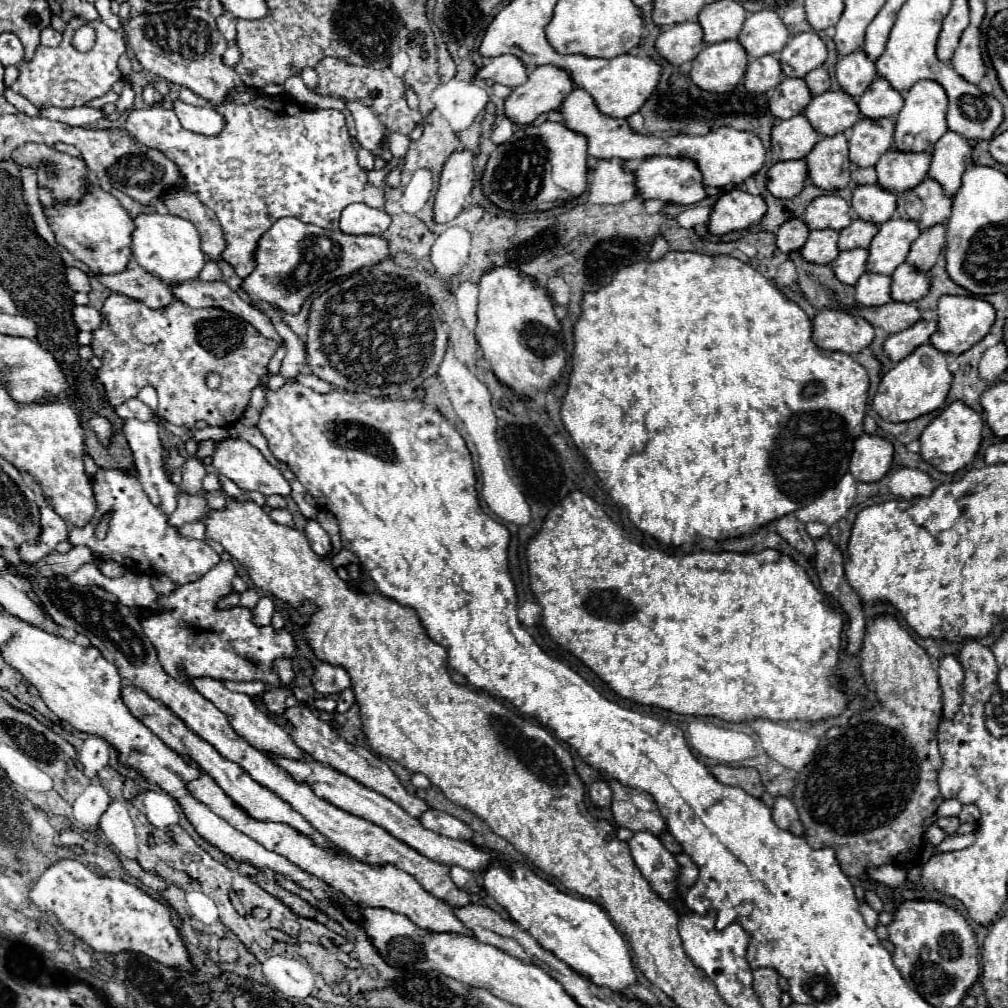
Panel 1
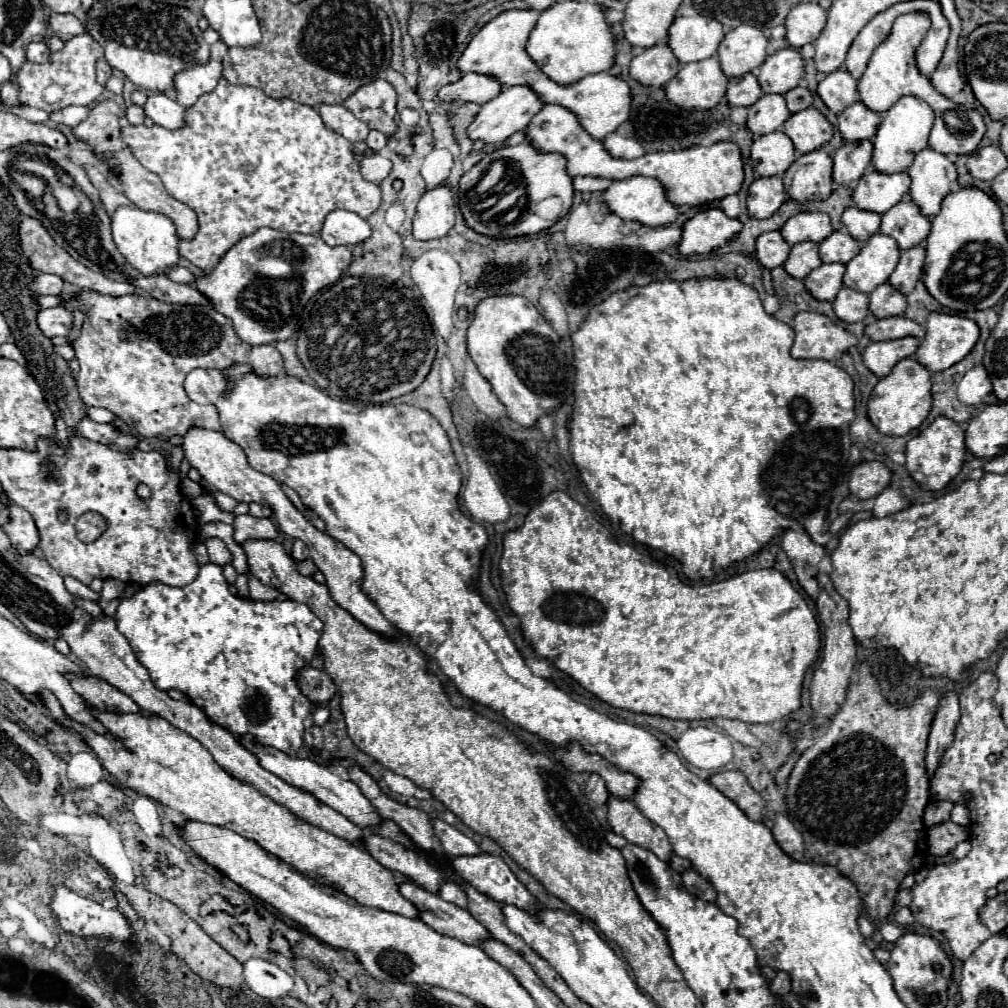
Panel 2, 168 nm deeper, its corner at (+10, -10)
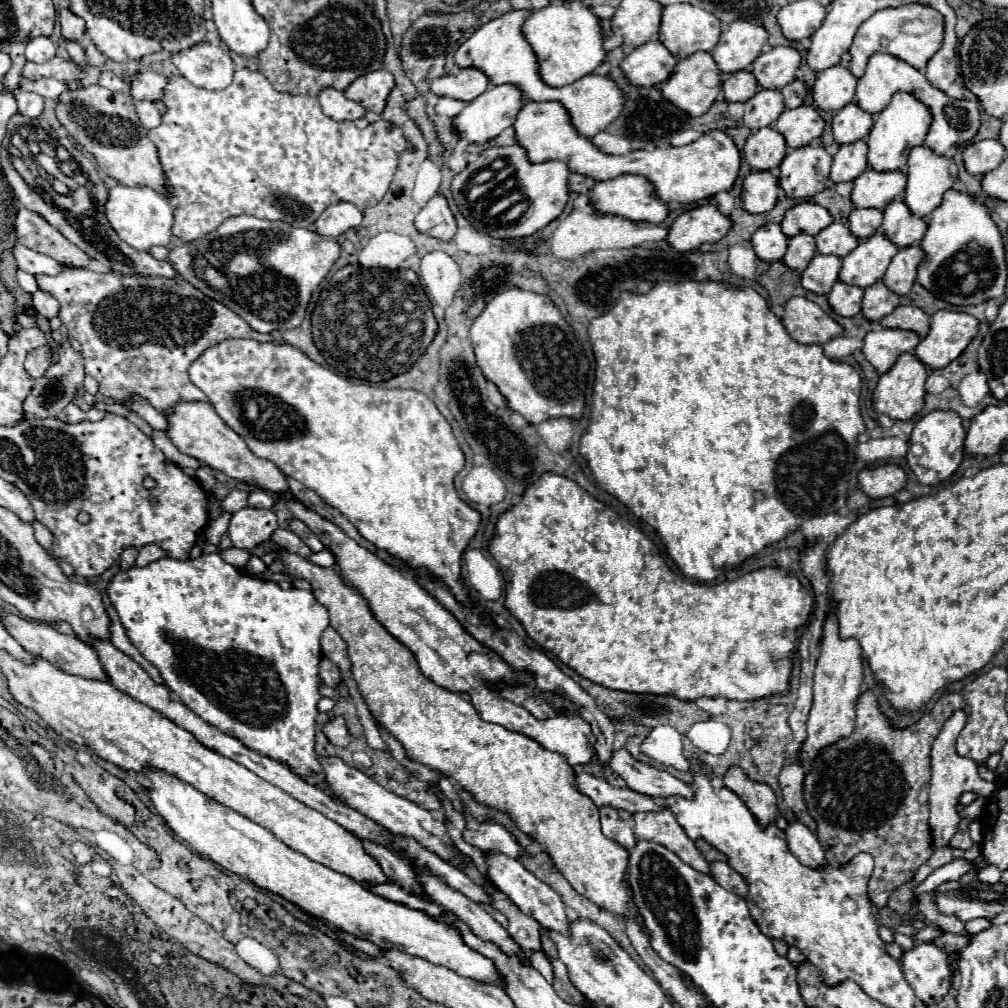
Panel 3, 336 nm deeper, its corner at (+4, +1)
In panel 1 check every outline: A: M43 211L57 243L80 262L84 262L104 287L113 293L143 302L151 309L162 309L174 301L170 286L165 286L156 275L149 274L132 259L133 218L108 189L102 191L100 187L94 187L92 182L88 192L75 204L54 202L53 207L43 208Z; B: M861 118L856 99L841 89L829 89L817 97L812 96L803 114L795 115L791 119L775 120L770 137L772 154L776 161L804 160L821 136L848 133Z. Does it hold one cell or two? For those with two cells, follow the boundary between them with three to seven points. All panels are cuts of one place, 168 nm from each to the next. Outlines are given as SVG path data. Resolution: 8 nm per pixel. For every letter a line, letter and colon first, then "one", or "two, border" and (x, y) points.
A: two, border (131, 258), (122, 270), (112, 274), (100, 273), (97, 276)
B: two, border (803, 113), (803, 116), (820, 136)

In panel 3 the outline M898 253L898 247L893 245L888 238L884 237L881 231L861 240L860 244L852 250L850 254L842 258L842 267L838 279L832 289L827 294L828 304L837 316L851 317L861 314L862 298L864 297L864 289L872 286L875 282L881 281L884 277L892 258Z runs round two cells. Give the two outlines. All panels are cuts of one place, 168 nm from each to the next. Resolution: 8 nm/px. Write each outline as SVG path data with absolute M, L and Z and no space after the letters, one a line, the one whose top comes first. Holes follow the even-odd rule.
M878 231L870 238L861 240L855 250L842 258L838 279L851 286L868 288L881 281L897 253L898 247L885 238L884 233Z
M840 279L827 294L828 304L837 316L851 317L861 314L864 289L851 286Z

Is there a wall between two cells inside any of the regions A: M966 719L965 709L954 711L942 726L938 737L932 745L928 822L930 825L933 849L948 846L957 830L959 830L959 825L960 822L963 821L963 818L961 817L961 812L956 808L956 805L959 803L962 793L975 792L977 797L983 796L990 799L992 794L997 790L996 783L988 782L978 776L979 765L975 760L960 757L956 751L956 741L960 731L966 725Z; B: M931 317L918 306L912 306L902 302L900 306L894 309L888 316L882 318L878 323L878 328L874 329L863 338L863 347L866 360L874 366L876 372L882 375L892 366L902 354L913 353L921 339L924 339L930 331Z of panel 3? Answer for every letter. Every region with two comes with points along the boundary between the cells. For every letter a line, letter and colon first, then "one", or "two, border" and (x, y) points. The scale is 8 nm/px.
A: one
B: two, border (878, 328), (908, 329), (915, 332), (921, 338)

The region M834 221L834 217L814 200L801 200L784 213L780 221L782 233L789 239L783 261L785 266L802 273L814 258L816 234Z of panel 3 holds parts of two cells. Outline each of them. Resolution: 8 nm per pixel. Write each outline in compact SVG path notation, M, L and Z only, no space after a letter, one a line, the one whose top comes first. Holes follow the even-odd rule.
M801 200L784 213L780 221L782 233L789 239L797 234L815 236L834 221L834 217L814 200Z
M804 233L797 234L789 238L788 248L785 250L783 261L788 268L802 273L810 263L810 260L814 258L815 254L817 254L815 236Z

